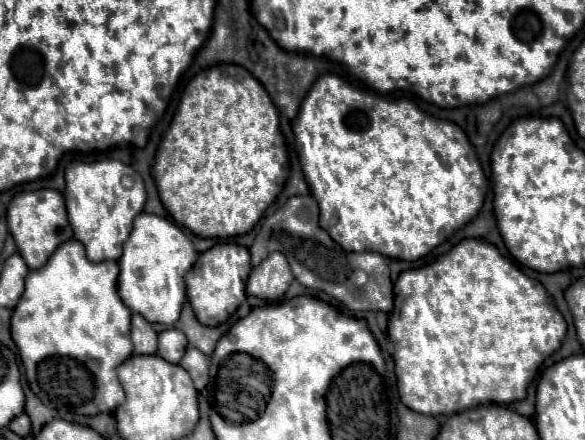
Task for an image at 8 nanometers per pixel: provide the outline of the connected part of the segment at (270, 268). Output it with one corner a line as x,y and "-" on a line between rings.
271,253
261,265
257,265
247,281
247,295
255,295
265,301
277,301
289,289
293,273
283,253

